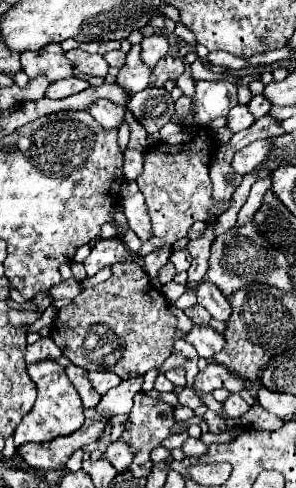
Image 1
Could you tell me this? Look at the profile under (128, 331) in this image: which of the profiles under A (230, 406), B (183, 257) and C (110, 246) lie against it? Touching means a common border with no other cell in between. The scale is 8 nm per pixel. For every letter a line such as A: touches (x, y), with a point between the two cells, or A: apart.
A: apart
B: apart
C: touches (121, 261)

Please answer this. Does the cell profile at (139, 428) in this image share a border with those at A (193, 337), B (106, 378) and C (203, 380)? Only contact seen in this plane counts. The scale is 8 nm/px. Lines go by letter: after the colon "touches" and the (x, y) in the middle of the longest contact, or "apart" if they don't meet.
A: apart
B: apart
C: apart

